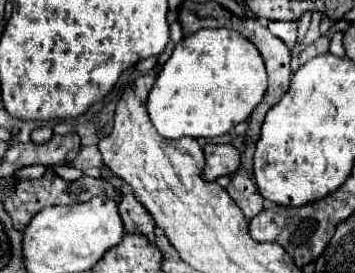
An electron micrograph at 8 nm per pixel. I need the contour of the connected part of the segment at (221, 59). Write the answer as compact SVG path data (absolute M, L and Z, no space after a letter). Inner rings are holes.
M203 28L175 46L149 94L147 110L165 138L215 138L249 118L265 90L267 74L259 50L235 30Z

